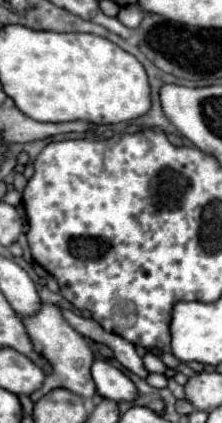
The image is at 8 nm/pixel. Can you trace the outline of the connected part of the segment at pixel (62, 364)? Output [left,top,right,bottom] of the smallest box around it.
[22,303,96,401]

